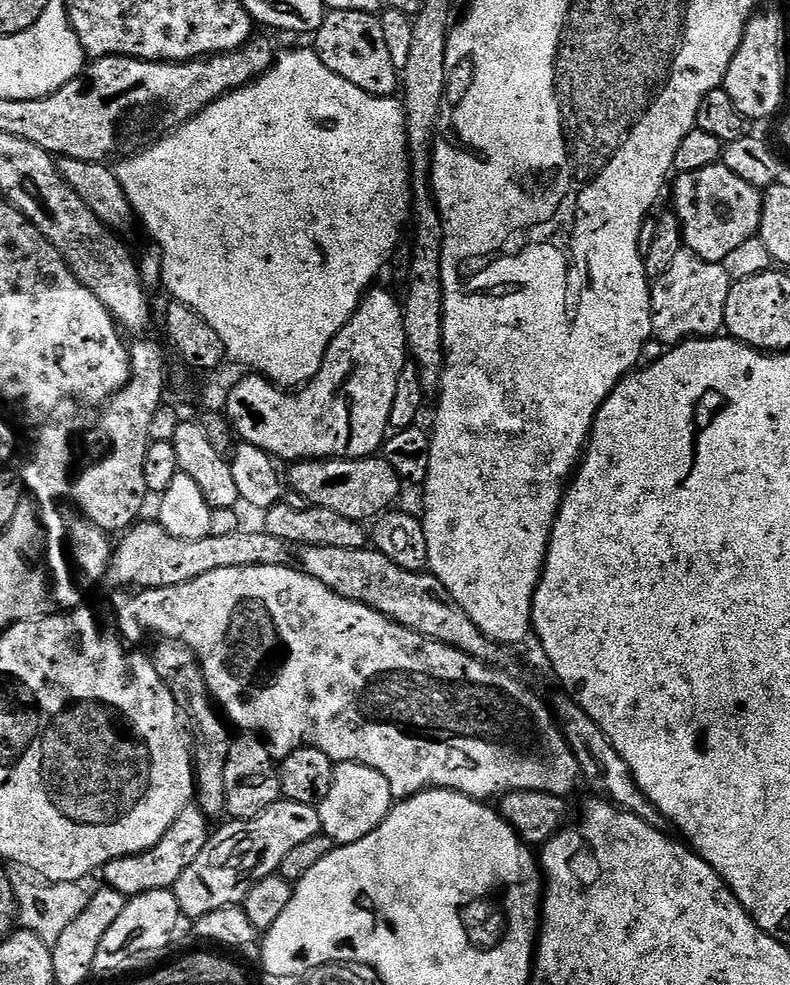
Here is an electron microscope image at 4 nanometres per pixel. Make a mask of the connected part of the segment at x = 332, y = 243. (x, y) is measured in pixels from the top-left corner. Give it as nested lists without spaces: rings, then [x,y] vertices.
[[[311,47],[300,48],[297,52],[288,52],[281,60],[279,57],[260,79],[236,89],[235,92],[229,92],[227,96],[223,96],[220,100],[215,100],[210,106],[203,108],[193,120],[188,120],[175,132],[165,136],[162,140],[156,141],[156,143],[145,148],[143,152],[121,159],[117,164],[120,165],[115,165],[114,171],[122,190],[126,194],[126,198],[130,202],[132,212],[144,219],[145,230],[152,235],[153,242],[157,244],[155,247],[158,249],[160,257],[160,278],[163,287],[168,287],[168,292],[172,295],[171,299],[177,304],[185,304],[187,308],[197,312],[210,325],[214,330],[214,334],[218,334],[218,338],[224,343],[224,350],[229,361],[233,360],[234,363],[241,364],[244,370],[251,370],[277,386],[288,386],[284,384],[303,386],[318,374],[318,370],[324,361],[324,351],[328,349],[330,342],[338,334],[338,330],[342,330],[342,326],[346,326],[346,322],[350,322],[353,314],[360,309],[360,301],[363,300],[364,293],[377,283],[380,272],[391,261],[388,259],[391,258],[392,251],[395,250],[396,243],[400,240],[400,227],[403,226],[404,219],[409,219],[410,216],[410,165],[404,134],[404,110],[401,101],[386,96],[371,96],[362,90],[358,90],[358,86],[346,82],[346,78],[338,78],[338,74],[331,72],[320,61],[318,54]]]

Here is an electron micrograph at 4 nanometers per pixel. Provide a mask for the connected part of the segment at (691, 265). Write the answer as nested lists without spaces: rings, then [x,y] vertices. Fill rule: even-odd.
[[[681,250],[670,262],[666,274],[651,281],[652,334],[664,346],[683,344],[685,340],[716,338],[721,335],[726,314],[726,298],[733,281],[728,279],[723,264],[711,264]]]

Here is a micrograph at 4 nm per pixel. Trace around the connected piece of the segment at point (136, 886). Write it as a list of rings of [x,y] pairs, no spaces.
[[[199,807],[185,808],[183,816],[173,822],[150,850],[111,860],[102,869],[103,883],[107,887],[113,888],[115,892],[121,892],[126,898],[144,895],[148,891],[175,889],[178,878],[182,878],[186,866],[190,866],[190,862],[194,862],[194,858],[198,858],[198,854],[202,854],[202,846],[206,846],[210,835],[208,824],[210,824],[209,819],[200,811]]]

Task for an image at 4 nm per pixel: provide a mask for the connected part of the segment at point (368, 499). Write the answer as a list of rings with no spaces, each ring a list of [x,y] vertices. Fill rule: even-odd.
[[[379,455],[357,456],[355,458],[337,458],[335,460],[301,460],[293,463],[286,474],[286,480],[304,499],[305,505],[334,510],[334,514],[342,514],[342,518],[350,518],[357,522],[375,521],[393,507],[392,504],[400,496],[402,481],[394,470],[390,470],[390,462]]]

